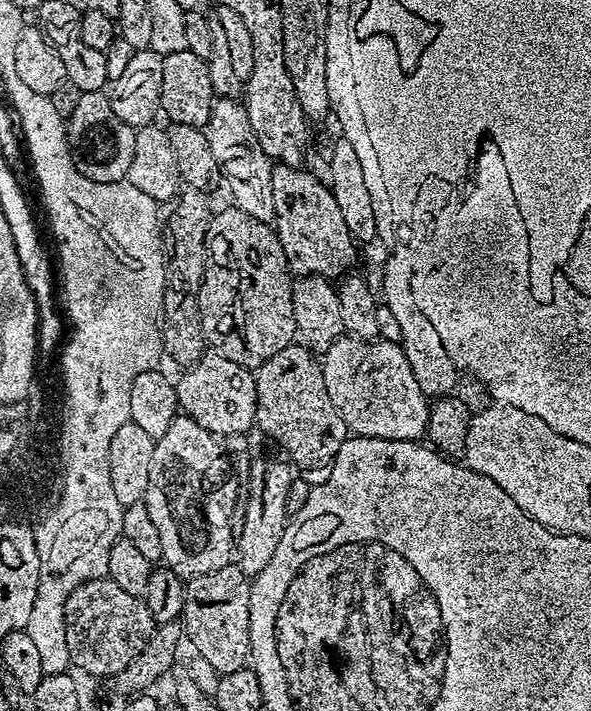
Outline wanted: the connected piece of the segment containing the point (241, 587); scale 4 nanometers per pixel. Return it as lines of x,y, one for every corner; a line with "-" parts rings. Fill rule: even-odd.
233,562
222,566
222,570
210,570
210,574
193,576
184,586
184,611
182,613
182,632
193,644
196,654
208,661
219,675
236,673
247,665
251,655
250,648
250,577
240,565

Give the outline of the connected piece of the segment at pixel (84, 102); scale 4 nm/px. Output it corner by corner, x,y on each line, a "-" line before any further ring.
103,91
82,92
78,98
78,106
74,106
74,114
66,117
68,130
68,150
76,168
86,178
94,182
123,181
130,170
130,162
134,159
134,138
136,129
132,128
118,114
114,114
114,106
111,99

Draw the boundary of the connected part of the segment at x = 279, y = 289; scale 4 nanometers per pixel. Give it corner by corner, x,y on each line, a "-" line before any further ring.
229,206
225,212
217,211
213,215
206,230
204,245
204,277
196,297
207,347
222,354
222,358
230,358
230,362
238,362
238,366
243,368
260,368
270,358
274,358
278,350
286,350
286,346
298,336
292,297
294,276
293,273
288,273
289,253
282,246
275,227
269,221
251,217
235,206

